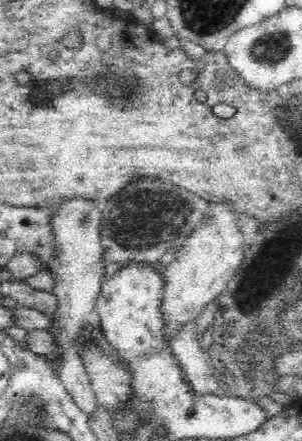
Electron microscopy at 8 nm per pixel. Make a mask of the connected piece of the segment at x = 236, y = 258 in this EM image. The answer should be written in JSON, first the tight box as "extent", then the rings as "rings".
{"extent":[160,203,246,346],"rings":[[[209,203],[213,224],[197,226],[189,240],[175,250],[174,260],[163,270],[166,286],[160,311],[164,320],[162,342],[167,346],[179,334],[179,330],[195,322],[203,308],[224,293],[243,260],[246,237],[238,229],[236,218],[239,214],[232,212],[232,208],[226,204]]]}

